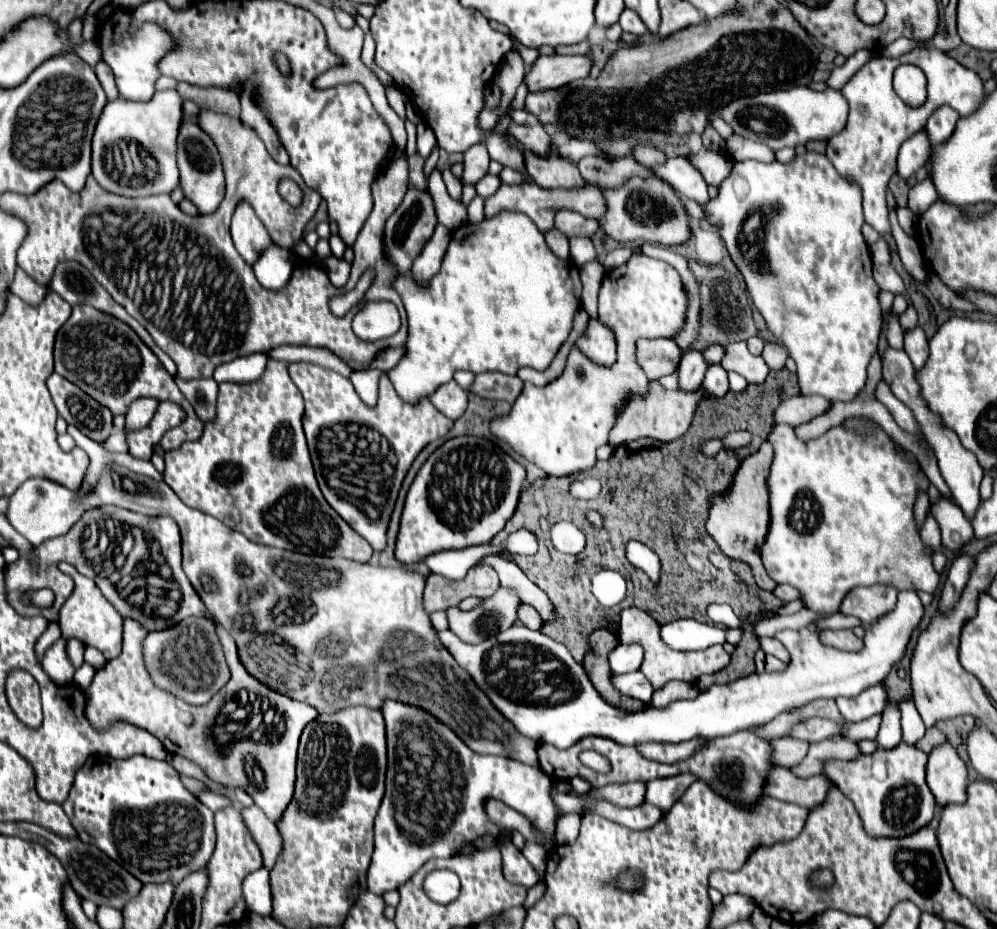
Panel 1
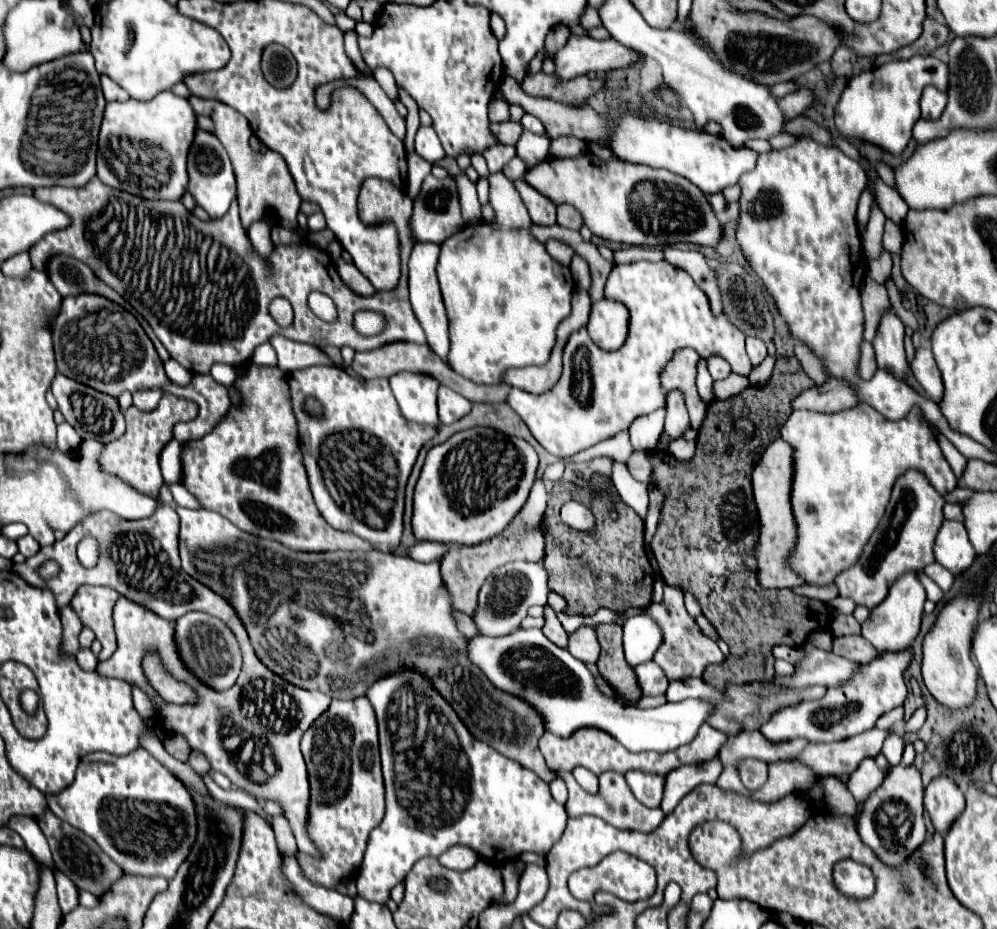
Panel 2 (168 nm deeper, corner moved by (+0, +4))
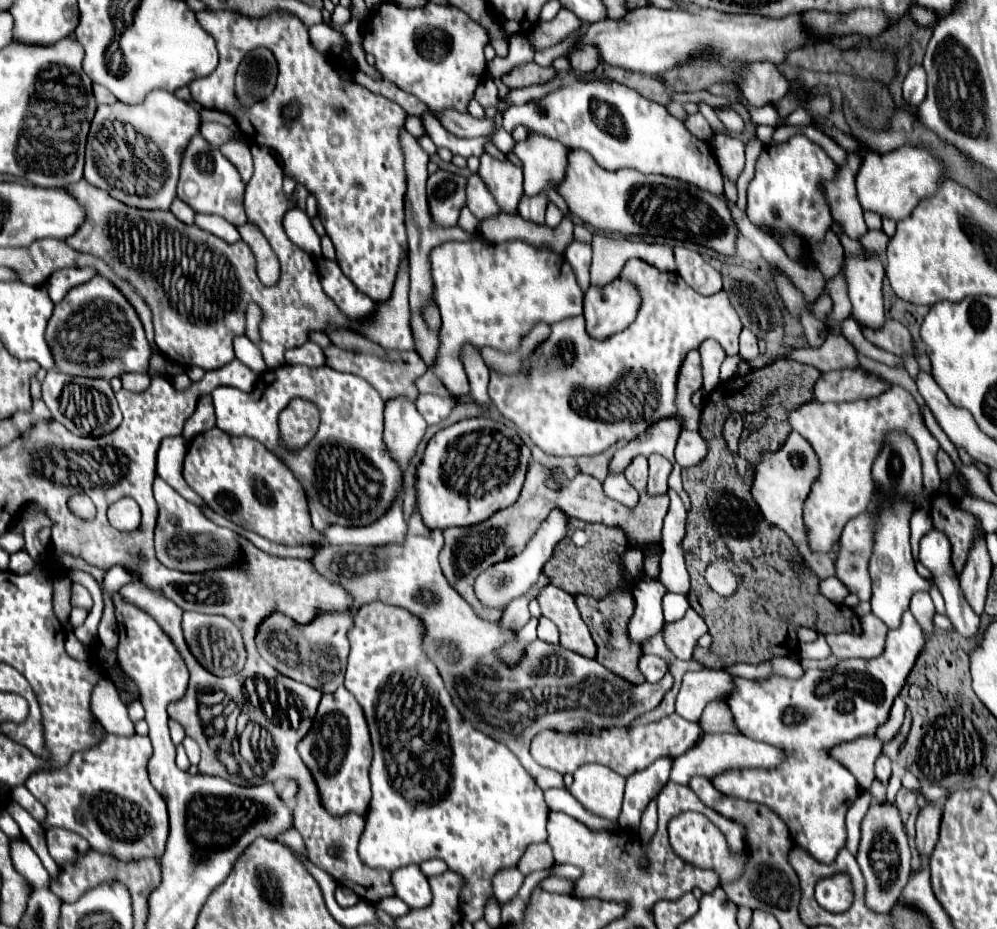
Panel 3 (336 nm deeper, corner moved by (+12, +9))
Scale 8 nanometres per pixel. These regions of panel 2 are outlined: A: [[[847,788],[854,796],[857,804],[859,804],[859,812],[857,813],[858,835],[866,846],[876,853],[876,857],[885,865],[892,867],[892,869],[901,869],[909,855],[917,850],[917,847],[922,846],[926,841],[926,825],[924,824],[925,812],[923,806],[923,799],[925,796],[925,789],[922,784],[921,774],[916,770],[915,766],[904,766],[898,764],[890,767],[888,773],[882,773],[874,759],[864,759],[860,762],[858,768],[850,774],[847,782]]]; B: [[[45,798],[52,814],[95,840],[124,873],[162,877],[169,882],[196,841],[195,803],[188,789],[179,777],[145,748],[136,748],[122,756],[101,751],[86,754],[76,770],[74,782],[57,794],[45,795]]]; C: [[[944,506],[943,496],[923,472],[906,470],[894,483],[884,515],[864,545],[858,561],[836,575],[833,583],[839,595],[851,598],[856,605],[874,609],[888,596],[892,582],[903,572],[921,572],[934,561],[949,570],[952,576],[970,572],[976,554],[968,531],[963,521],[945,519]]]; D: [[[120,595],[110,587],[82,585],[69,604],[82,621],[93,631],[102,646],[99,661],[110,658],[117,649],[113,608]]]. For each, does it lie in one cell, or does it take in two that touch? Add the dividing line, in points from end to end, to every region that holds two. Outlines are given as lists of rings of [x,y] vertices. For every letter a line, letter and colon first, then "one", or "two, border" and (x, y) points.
A: two, border (885, 775), (881, 783), (859, 805)
B: one
C: two, border (945, 519), (937, 530), (932, 547), (935, 560)
D: one

